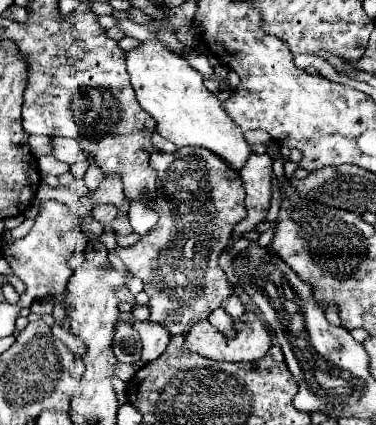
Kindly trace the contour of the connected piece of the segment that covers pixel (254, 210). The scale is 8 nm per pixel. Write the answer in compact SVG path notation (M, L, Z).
M252 154L244 166L244 206L248 210L246 218L236 224L230 242L236 242L242 234L256 230L270 208L270 178L272 178L272 158L268 154Z

